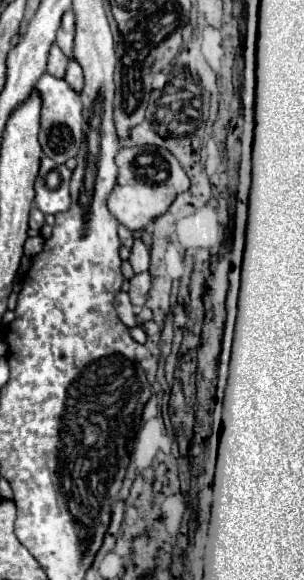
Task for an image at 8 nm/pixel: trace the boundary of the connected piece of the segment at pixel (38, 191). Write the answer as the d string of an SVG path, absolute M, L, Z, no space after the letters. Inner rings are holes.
M43 157L41 171L39 171L39 177L35 181L35 205L43 213L53 213L53 215L67 211L71 205L69 179L71 179L71 171L65 165L57 165L57 163L53 163L53 159ZM51 169L59 171L59 175L61 175L61 185L57 189L47 189L47 185L45 185L45 177Z

